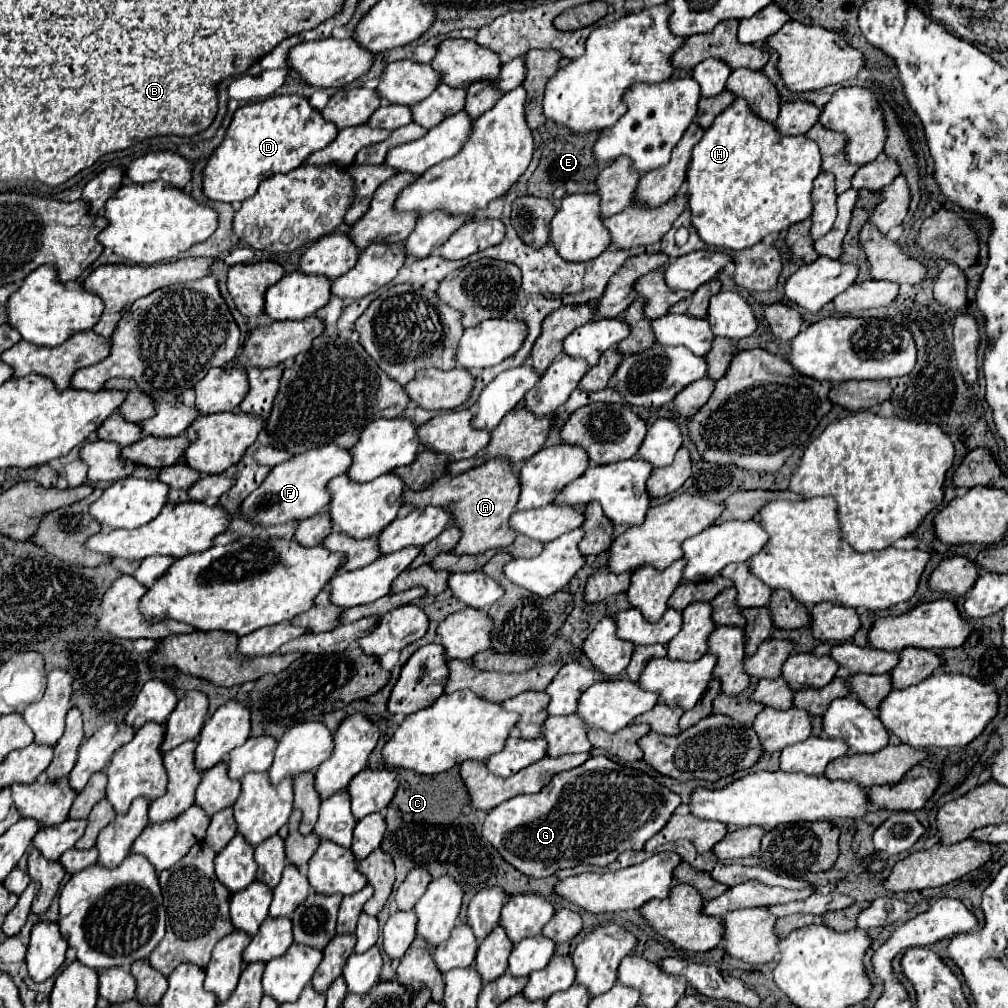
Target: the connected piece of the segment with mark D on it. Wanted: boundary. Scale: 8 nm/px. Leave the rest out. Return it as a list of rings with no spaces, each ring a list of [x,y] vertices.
[[[281,94],[263,102],[241,106],[221,146],[211,154],[203,170],[203,192],[209,200],[243,202],[253,196],[265,178],[299,168],[313,152],[337,138],[337,126],[323,120],[305,96]]]

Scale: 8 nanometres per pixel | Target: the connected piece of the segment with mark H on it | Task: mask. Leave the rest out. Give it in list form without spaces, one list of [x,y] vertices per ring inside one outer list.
[[[737,98],[729,108],[725,108],[715,122],[705,130],[701,142],[693,148],[693,160],[687,170],[687,194],[691,208],[691,222],[697,228],[703,242],[717,248],[743,250],[761,242],[769,234],[779,234],[781,230],[803,222],[813,212],[811,190],[813,180],[821,172],[819,146],[811,138],[803,136],[783,136],[771,122],[763,122],[749,106],[747,100]]]

